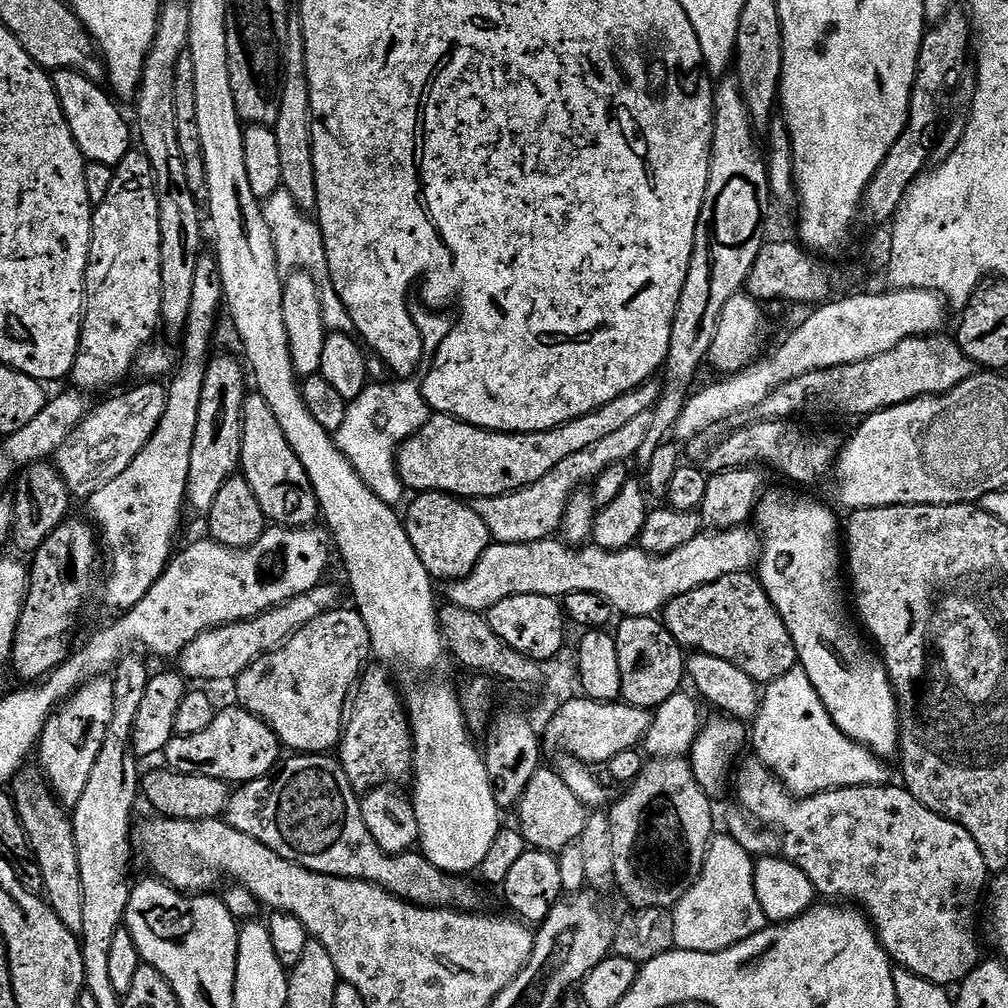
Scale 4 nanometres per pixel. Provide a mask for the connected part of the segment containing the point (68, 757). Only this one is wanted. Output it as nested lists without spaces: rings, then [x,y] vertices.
[[[93,678],[77,688],[76,693],[69,696],[46,722],[38,741],[38,767],[52,795],[61,805],[74,806],[78,798],[82,798],[90,770],[94,770],[102,742],[106,742],[106,726],[110,726],[112,715],[114,686],[111,679]]]

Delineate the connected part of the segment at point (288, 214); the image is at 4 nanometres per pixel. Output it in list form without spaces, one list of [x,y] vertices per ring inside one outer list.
[[[280,187],[269,200],[263,201],[262,207],[266,226],[270,226],[270,234],[274,238],[276,261],[281,273],[292,274],[299,270],[312,276],[320,288],[325,329],[329,333],[351,333],[353,331],[352,319],[348,311],[344,309],[344,303],[340,301],[340,296],[334,290],[330,280],[324,235],[319,223],[315,219],[309,218],[298,206],[298,202],[294,202],[294,198],[290,198],[290,194],[283,187]]]

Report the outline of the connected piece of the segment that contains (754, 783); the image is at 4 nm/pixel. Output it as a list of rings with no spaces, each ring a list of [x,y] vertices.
[[[749,758],[744,765],[742,764],[734,772],[734,796],[736,792],[741,806],[745,808],[741,809],[749,817],[759,821],[765,829],[775,833],[779,839],[780,836],[784,839],[784,849],[782,849],[784,859],[789,860],[794,866],[798,866],[798,870],[802,870],[802,874],[806,874],[806,878],[810,878],[810,882],[816,887],[816,891],[821,897],[832,902],[847,902],[859,909],[871,921],[872,927],[876,929],[876,936],[880,940],[880,947],[888,951],[888,958],[893,965],[918,974],[941,986],[959,985],[960,981],[974,971],[981,959],[980,948],[976,945],[976,903],[979,900],[981,903],[982,897],[985,895],[990,873],[982,858],[982,850],[978,850],[978,842],[974,842],[974,838],[970,838],[968,831],[938,814],[934,814],[934,810],[922,806],[922,802],[918,802],[918,798],[914,798],[914,794],[910,794],[903,786],[897,786],[897,788],[892,788],[893,786],[836,788],[832,792],[819,792],[816,796],[797,798],[760,760]]]

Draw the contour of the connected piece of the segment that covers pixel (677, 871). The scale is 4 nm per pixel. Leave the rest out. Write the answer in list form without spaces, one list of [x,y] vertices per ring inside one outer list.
[[[673,758],[671,760],[649,759],[641,770],[639,778],[633,780],[630,787],[625,792],[628,793],[626,793],[621,800],[619,797],[619,799],[611,805],[610,811],[608,812],[610,834],[614,837],[614,874],[616,875],[616,888],[618,892],[621,892],[621,894],[632,903],[631,907],[633,909],[662,908],[671,910],[675,908],[677,902],[692,889],[692,883],[700,876],[700,871],[704,865],[704,859],[708,853],[708,843],[712,841],[714,835],[714,829],[712,829],[713,801],[709,800],[707,794],[702,790],[702,786],[698,786],[698,782],[692,773],[692,765],[684,758]]]

